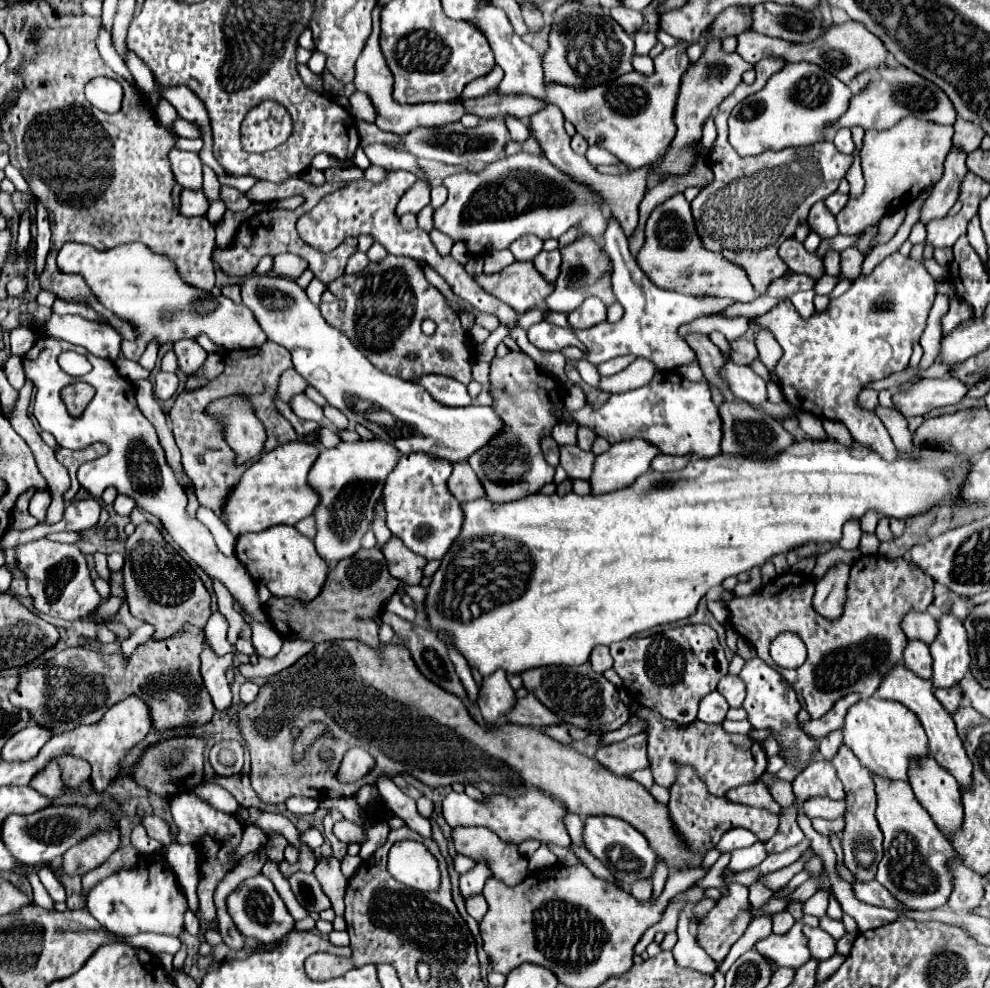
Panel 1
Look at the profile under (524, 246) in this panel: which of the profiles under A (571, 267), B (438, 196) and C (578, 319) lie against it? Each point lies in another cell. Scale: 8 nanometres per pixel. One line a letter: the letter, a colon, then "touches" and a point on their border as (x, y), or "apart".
A: apart
B: apart
C: apart

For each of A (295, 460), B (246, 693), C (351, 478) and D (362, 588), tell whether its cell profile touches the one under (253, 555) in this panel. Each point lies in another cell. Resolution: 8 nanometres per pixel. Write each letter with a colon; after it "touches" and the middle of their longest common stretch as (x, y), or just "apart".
A: touches (265, 529)
B: apart
C: touches (319, 554)
D: touches (299, 599)

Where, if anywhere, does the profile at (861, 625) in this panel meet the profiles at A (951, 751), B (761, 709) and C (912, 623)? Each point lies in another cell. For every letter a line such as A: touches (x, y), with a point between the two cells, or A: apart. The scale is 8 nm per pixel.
A: touches (885, 675)
B: touches (795, 691)
C: touches (903, 620)

